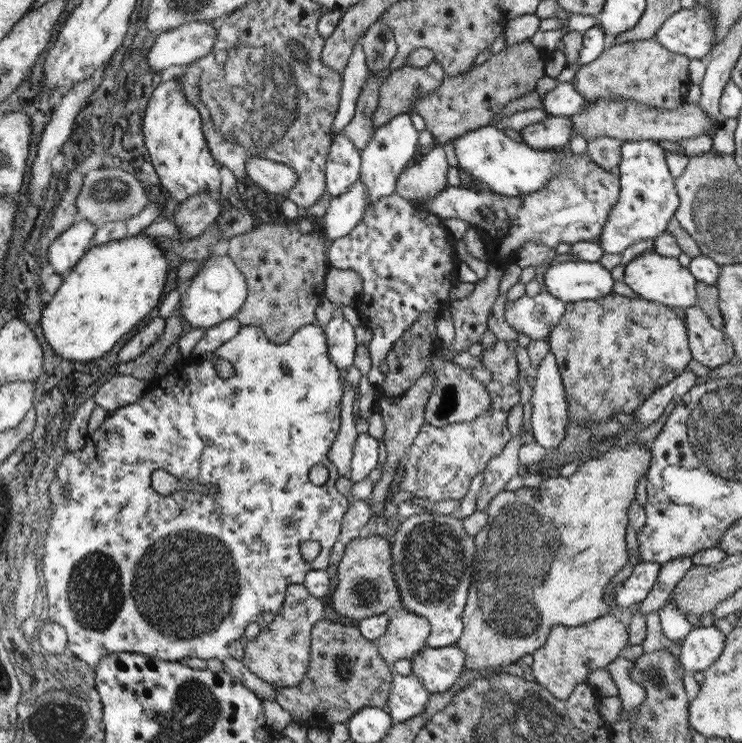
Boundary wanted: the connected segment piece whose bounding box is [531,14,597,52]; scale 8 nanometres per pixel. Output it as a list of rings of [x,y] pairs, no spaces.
[[[569,14],[569,20],[567,20],[567,26],[561,28],[561,30],[537,30],[533,36],[531,36],[531,44],[539,50],[545,50],[545,52],[553,52],[557,42],[569,34],[569,32],[587,32],[589,28],[597,26],[597,18],[593,16],[581,16],[581,14]]]

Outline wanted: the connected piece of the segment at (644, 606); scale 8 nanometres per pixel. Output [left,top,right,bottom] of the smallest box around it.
[637,558,693,614]

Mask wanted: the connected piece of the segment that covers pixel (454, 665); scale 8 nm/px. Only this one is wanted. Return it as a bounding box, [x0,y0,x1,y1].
[411,644,465,694]

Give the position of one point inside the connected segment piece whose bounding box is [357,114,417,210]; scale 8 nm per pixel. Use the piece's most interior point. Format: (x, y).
(391, 147)

